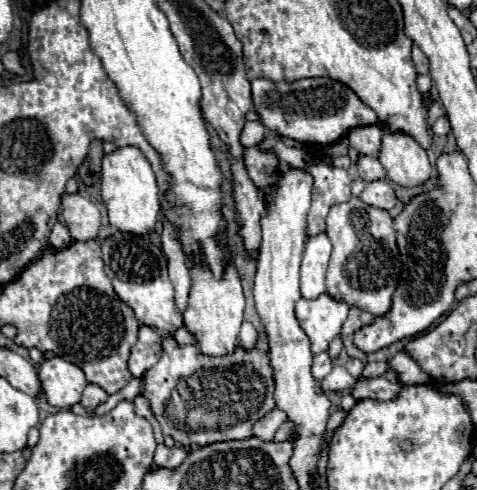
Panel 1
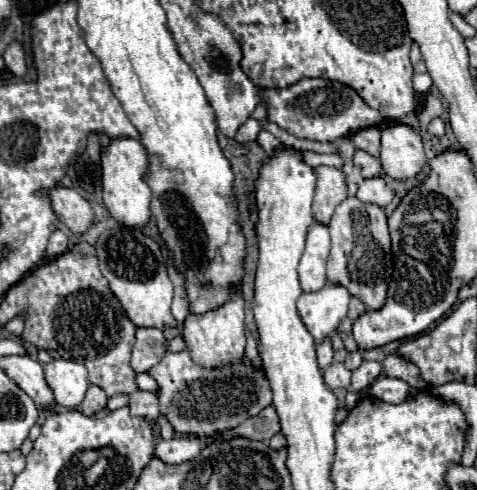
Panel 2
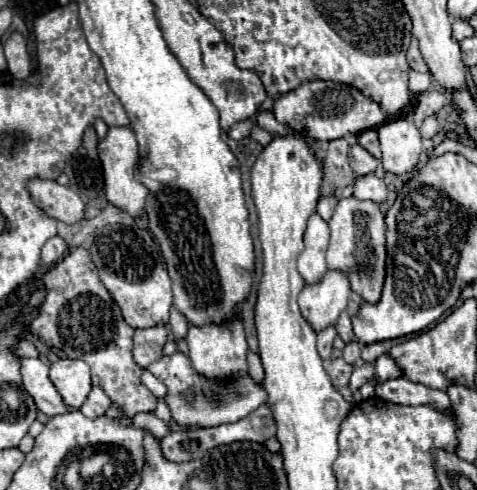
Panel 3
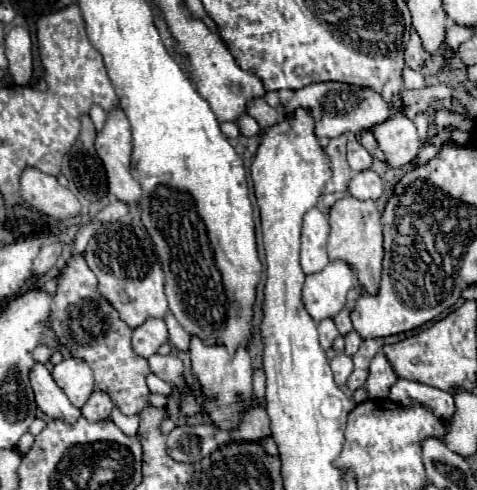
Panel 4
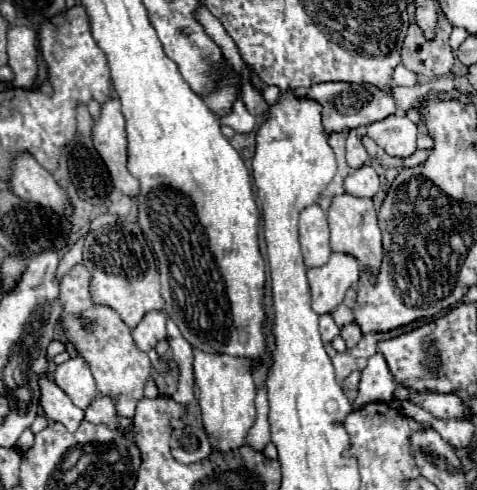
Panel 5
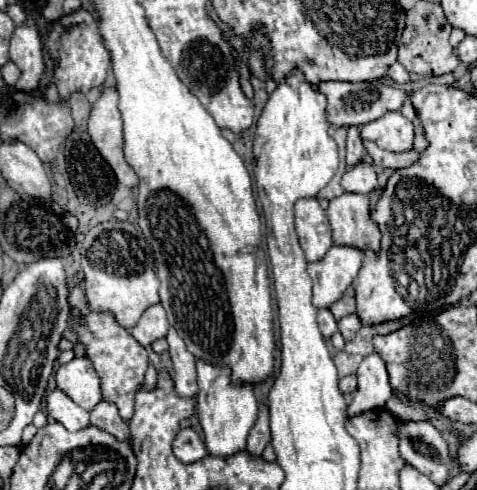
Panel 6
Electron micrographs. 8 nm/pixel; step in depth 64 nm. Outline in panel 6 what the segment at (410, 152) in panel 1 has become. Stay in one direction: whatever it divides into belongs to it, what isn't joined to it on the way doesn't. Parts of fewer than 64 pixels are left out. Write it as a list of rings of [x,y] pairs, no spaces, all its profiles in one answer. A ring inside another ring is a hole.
[[[388,112],[378,120],[372,120],[360,126],[362,140],[376,142],[380,148],[388,152],[404,152],[412,150],[414,126],[398,112]]]

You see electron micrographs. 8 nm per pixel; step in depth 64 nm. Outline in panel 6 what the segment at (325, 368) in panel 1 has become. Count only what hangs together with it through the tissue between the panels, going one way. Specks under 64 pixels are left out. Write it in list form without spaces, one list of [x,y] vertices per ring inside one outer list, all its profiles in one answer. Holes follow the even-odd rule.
[[[328,308],[318,310],[318,326],[320,326],[320,332],[322,332],[324,338],[330,338],[332,334],[338,332],[336,320],[334,320],[334,316],[332,316],[332,312]]]

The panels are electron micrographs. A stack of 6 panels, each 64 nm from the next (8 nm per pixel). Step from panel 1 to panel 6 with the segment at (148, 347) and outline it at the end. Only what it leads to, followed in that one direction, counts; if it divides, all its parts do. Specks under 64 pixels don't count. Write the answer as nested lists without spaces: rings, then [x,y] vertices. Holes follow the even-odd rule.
[[[154,304],[150,306],[142,318],[138,320],[138,324],[130,330],[130,334],[142,344],[142,346],[150,346],[154,340],[164,338],[168,334],[168,320],[166,320],[166,312],[162,308],[162,304]]]

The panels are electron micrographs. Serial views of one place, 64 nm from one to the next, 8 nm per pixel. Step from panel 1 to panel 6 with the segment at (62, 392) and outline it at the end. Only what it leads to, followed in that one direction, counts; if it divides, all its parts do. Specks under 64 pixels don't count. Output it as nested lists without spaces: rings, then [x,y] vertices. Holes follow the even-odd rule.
[[[74,358],[56,372],[58,388],[84,410],[92,410],[102,400],[100,378],[88,358]]]

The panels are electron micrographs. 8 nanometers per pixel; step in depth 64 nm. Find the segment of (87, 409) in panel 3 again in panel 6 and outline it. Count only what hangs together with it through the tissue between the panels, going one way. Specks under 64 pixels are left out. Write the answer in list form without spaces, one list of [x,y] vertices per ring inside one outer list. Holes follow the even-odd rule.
[[[102,400],[90,412],[90,422],[92,422],[92,426],[96,426],[96,428],[108,432],[108,434],[112,434],[120,442],[130,442],[128,424],[122,420],[122,416],[118,414],[118,408],[114,404],[108,404],[108,402]]]

